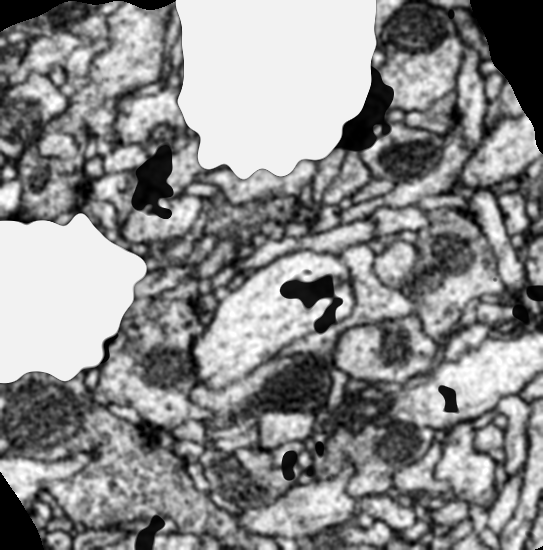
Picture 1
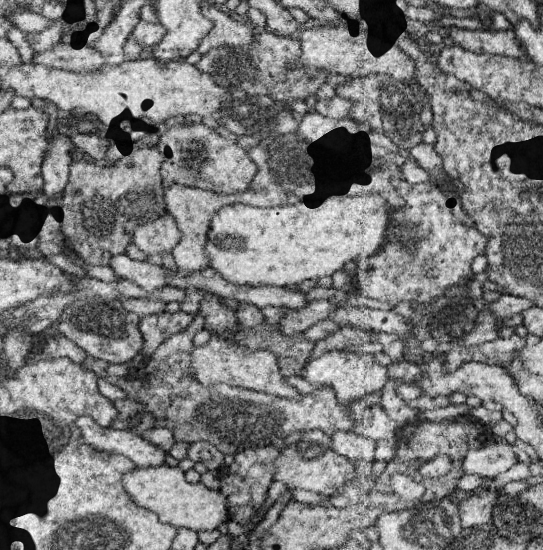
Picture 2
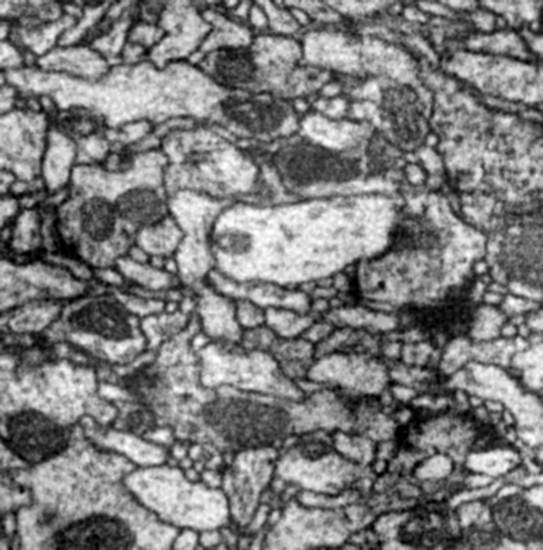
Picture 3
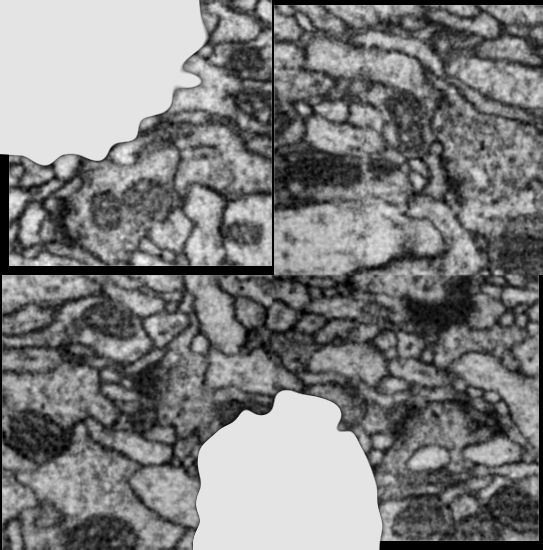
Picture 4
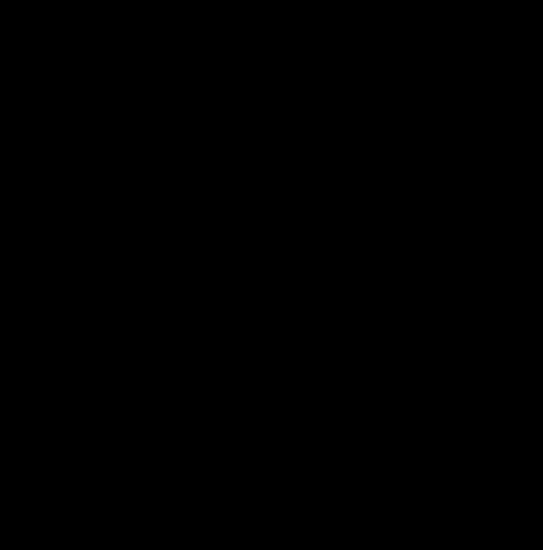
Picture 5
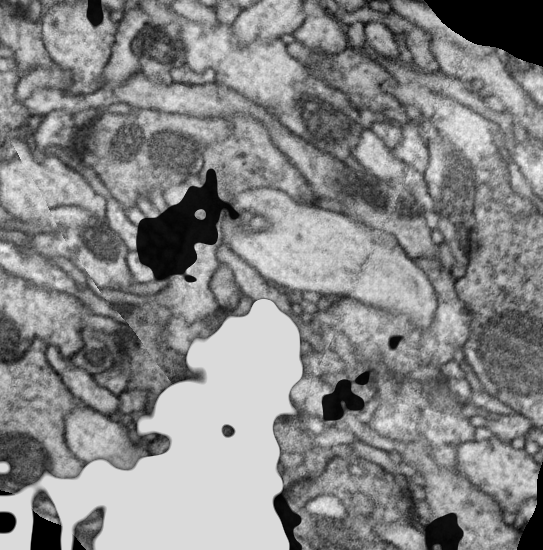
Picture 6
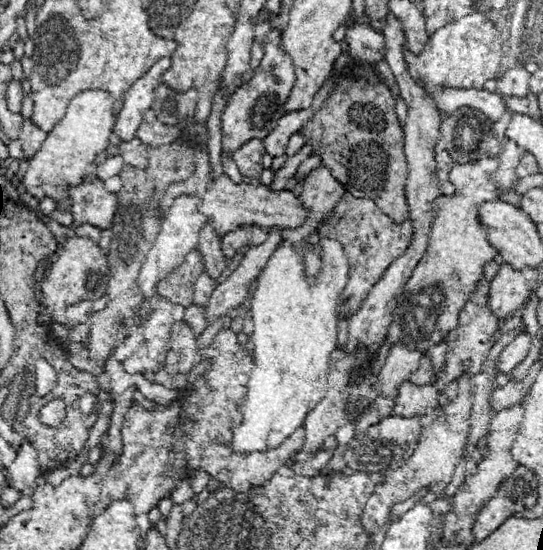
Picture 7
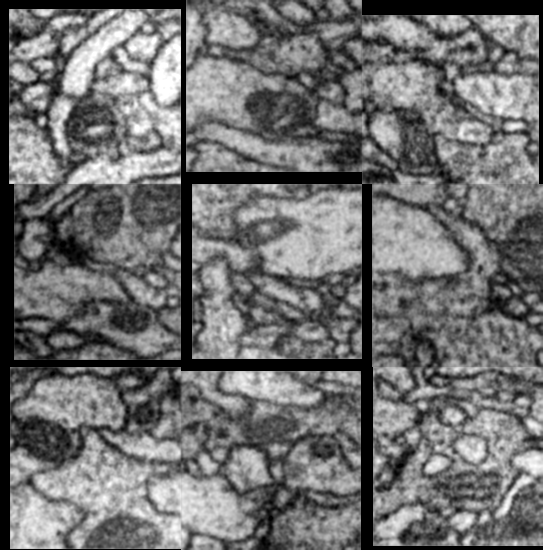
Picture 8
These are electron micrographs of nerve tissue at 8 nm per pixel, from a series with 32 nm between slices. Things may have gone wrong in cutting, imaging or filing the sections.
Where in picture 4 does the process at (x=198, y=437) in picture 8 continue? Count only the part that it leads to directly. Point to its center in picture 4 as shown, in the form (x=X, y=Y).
(x=183, y=448)

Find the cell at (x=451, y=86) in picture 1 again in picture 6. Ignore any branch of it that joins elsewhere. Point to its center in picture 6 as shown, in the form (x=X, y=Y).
(x=8, y=317)

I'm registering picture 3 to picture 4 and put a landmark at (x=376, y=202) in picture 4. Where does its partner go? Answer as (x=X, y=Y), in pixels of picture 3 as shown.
(x=374, y=197)

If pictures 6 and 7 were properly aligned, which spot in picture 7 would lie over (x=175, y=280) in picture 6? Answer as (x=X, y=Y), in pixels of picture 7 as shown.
(x=241, y=190)

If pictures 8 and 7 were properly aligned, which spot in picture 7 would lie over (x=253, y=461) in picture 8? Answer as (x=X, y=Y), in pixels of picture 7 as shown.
(x=100, y=212)

